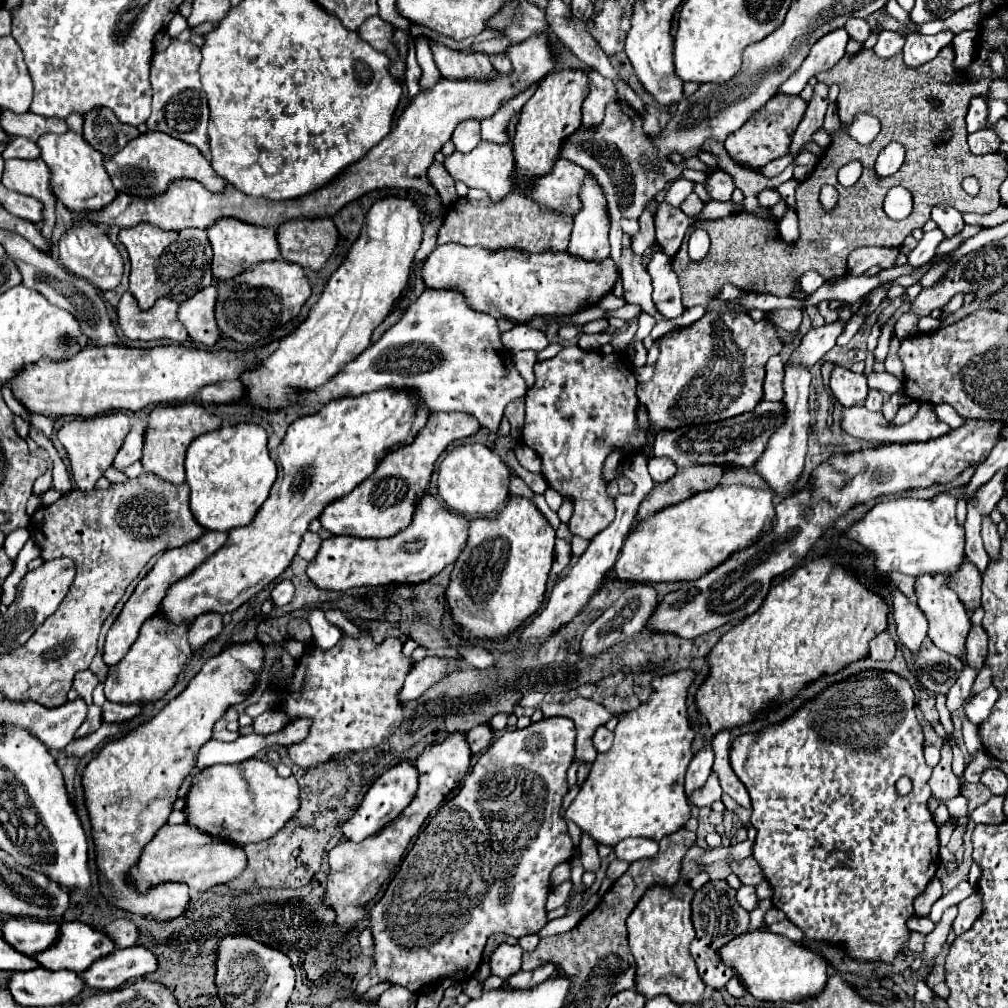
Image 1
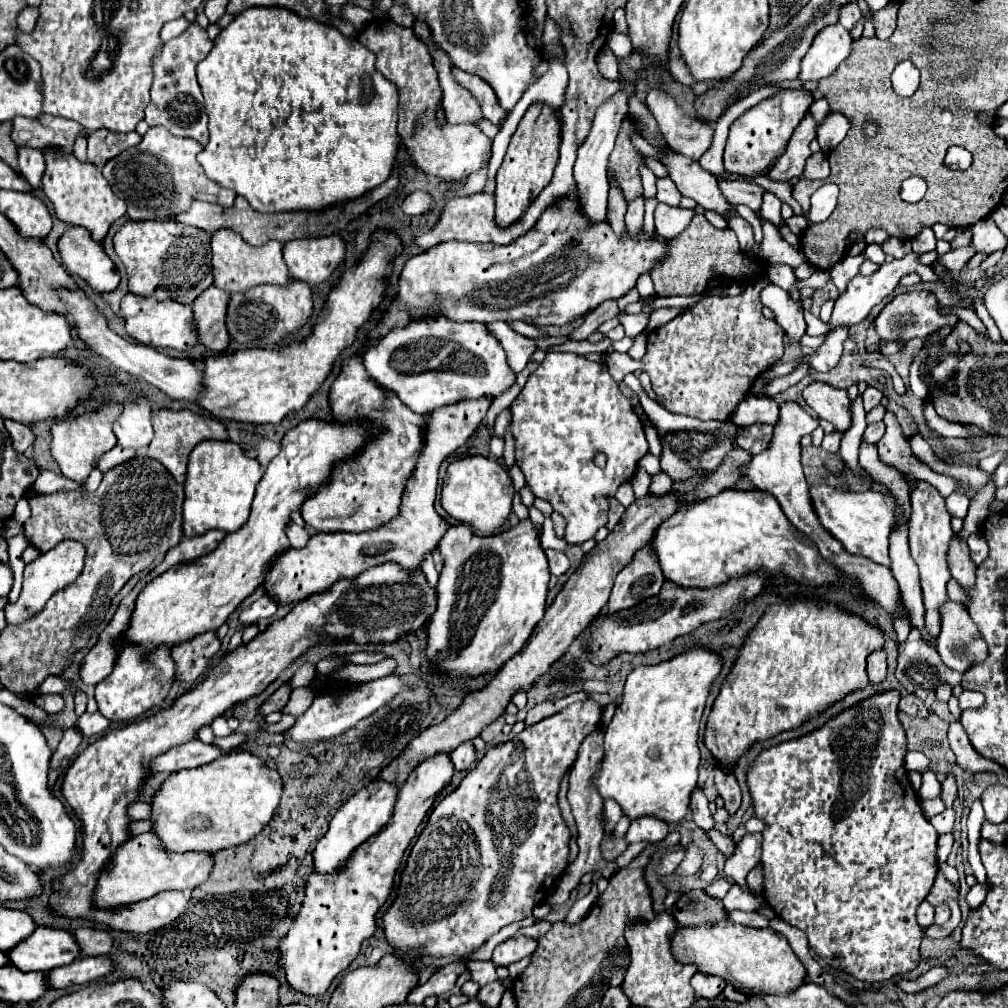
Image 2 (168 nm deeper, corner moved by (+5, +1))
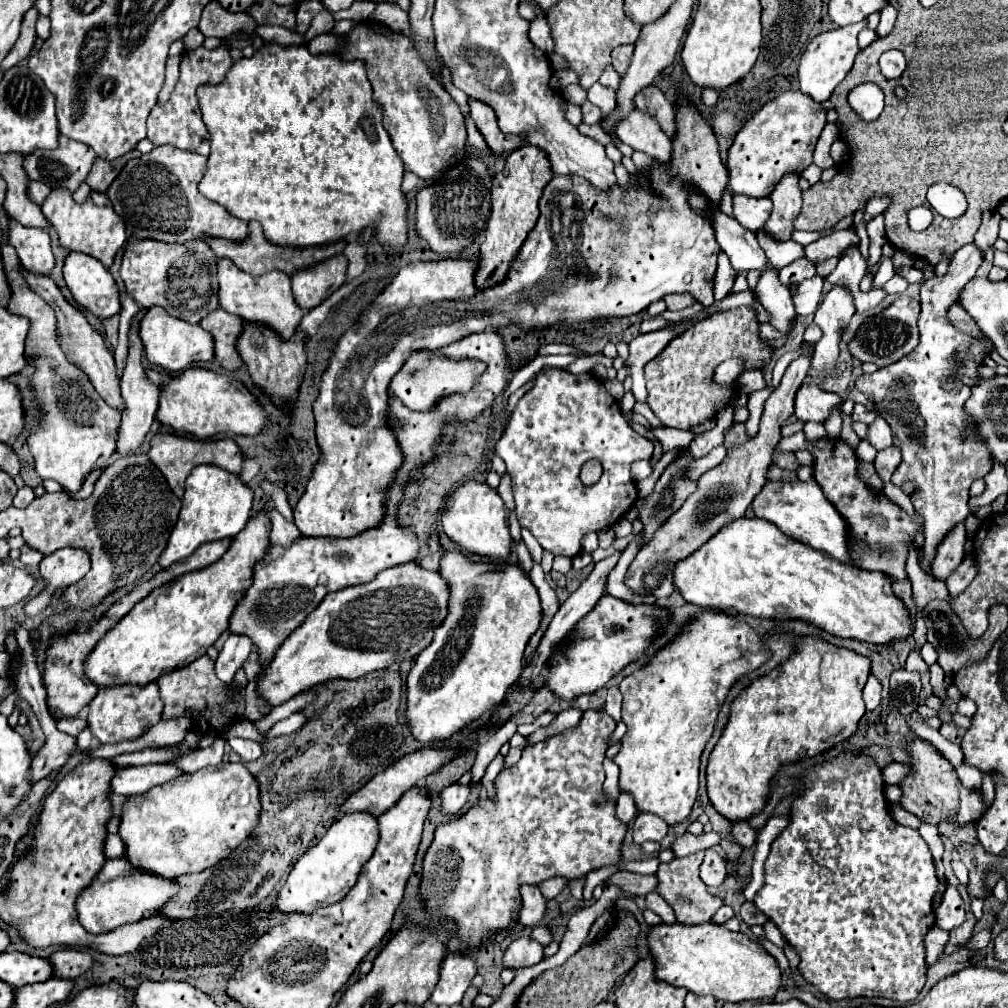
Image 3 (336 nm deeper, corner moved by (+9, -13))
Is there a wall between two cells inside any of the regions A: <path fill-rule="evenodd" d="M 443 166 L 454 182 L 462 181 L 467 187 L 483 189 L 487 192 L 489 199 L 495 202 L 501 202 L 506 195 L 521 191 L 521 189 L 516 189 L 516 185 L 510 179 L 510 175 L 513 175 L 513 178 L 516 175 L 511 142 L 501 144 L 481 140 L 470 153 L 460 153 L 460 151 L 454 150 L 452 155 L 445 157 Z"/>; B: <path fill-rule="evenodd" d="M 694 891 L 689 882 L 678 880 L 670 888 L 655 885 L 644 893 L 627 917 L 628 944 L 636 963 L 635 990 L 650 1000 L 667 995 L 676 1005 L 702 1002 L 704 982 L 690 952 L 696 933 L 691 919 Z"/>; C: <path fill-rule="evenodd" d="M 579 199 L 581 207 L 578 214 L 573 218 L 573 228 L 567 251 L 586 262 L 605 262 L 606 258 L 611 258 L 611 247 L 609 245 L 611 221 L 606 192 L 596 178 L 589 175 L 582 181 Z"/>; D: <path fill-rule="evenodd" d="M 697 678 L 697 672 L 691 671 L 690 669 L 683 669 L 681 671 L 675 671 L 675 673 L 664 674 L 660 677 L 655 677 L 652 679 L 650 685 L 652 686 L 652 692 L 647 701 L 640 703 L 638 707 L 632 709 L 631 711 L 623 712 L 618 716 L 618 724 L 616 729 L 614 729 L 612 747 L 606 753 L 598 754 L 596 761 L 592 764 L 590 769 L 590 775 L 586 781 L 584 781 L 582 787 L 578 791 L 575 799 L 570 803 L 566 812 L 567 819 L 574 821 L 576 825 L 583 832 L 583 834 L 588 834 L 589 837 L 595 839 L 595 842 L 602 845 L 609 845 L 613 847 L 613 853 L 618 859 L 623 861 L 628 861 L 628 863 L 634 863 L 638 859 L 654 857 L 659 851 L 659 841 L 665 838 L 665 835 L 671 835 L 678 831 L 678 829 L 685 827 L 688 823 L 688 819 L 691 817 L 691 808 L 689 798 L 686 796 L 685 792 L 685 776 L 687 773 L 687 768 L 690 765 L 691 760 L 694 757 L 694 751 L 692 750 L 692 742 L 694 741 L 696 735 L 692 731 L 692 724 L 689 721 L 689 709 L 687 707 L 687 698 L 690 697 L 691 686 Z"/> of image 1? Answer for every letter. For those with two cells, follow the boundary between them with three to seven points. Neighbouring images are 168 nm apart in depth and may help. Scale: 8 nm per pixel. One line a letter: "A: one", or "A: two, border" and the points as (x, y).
A: one
B: one
C: one
D: two, border (658, 842), (649, 837), (627, 837), (623, 838), (613, 847)

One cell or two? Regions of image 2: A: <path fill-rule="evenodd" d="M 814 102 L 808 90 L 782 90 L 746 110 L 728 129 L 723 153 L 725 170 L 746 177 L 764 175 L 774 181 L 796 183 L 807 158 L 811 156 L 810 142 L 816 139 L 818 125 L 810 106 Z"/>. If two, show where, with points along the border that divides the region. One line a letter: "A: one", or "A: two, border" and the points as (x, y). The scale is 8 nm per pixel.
A: two, border (809, 111), (794, 128), (783, 151), (766, 173)

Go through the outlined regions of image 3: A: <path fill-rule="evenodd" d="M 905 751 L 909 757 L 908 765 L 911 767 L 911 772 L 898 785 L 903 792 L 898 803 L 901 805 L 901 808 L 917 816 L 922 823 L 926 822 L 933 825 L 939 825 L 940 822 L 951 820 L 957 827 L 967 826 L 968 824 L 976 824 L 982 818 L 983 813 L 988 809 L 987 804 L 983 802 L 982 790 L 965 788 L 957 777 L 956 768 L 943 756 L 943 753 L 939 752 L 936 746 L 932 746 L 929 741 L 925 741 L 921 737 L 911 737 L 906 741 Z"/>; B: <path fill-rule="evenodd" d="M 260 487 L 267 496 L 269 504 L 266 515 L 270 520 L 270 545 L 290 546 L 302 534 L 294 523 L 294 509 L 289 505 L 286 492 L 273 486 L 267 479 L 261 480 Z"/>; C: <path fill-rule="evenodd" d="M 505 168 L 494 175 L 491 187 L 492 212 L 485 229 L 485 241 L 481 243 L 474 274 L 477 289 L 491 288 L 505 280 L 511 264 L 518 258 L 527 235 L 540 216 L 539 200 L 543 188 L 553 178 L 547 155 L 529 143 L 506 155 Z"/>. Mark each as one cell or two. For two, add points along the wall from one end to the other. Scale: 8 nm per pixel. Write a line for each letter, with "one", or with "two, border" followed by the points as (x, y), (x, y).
A: one
B: two, border (269, 506), (273, 506), (286, 519), (293, 521)
C: one

